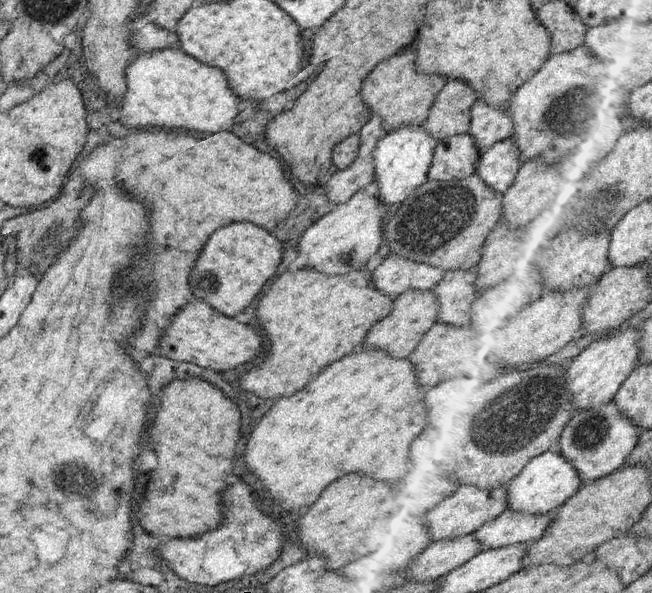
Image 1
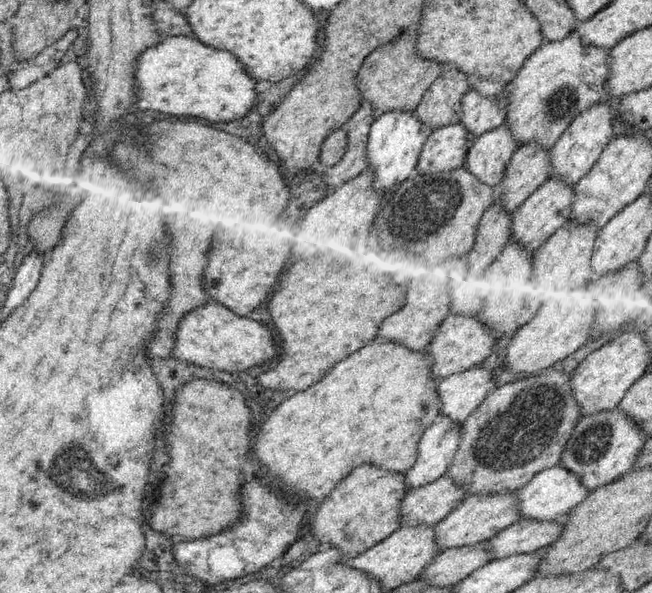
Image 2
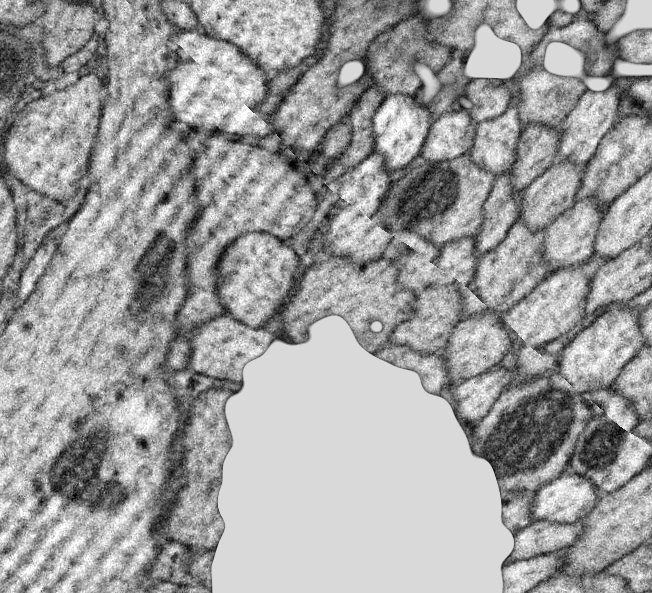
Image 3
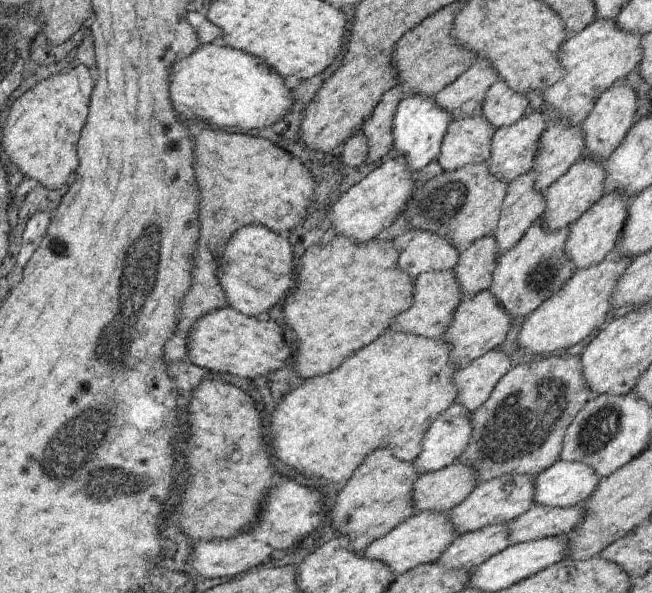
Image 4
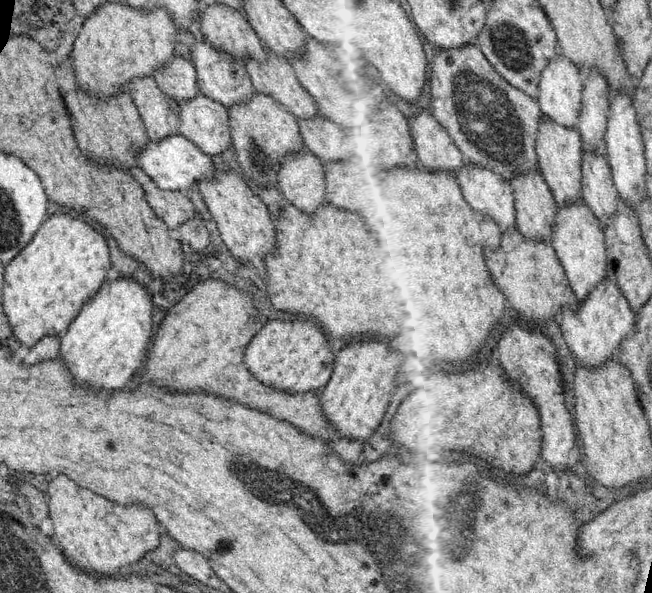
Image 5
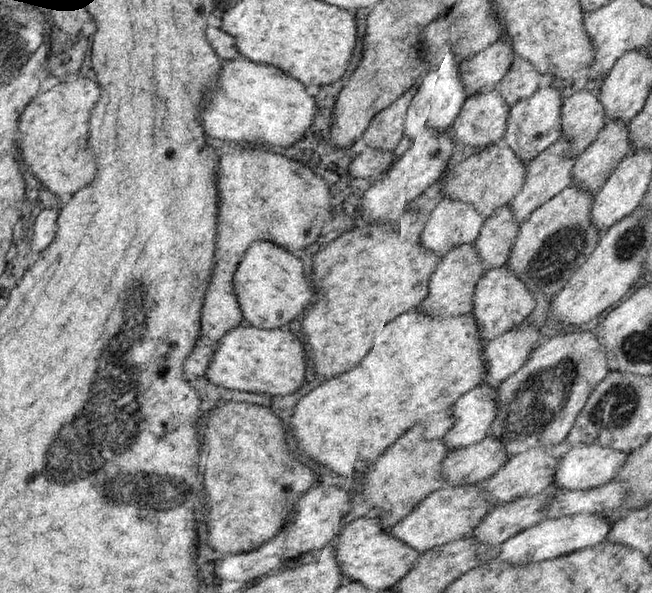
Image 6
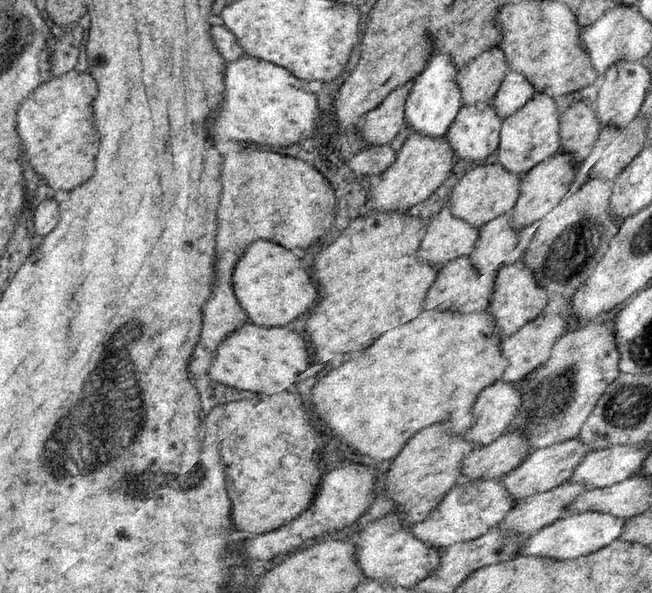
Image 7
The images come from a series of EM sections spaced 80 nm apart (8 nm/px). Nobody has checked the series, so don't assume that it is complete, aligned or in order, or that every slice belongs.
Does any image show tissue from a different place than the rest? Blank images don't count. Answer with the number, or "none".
none

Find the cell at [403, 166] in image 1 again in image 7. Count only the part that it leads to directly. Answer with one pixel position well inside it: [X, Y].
[436, 100]

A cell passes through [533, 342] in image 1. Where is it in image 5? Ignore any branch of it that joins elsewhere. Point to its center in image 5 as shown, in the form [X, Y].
[391, 41]

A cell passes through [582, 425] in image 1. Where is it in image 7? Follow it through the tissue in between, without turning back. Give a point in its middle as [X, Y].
[637, 409]

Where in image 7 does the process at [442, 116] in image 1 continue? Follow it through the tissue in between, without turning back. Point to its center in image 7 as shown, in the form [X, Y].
[479, 81]

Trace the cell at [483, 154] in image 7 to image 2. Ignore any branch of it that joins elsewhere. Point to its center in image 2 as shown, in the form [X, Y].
[446, 150]

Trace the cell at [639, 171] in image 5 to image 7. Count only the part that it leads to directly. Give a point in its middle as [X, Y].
[577, 534]

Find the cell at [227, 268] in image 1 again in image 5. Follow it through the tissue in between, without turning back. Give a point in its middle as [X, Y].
[292, 355]

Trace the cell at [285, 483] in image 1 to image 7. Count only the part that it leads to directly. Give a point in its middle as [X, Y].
[427, 371]

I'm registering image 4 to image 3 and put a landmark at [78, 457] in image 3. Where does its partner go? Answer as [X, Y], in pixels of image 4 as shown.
[67, 447]

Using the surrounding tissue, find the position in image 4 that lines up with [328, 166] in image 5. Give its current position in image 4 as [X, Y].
[459, 265]

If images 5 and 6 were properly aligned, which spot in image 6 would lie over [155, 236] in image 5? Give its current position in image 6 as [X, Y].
[349, 125]

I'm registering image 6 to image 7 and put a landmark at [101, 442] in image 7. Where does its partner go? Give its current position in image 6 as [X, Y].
[107, 445]

